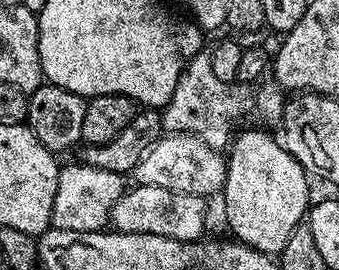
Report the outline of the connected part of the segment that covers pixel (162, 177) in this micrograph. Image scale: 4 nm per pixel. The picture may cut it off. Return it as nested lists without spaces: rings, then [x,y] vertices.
[[[167,132],[152,144],[141,160],[137,160],[133,182],[136,186],[169,188],[169,192],[185,192],[206,199],[207,194],[218,195],[222,191],[226,175],[226,157],[211,148],[205,140],[195,134]]]

